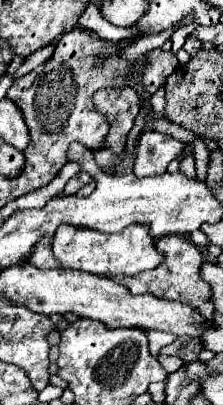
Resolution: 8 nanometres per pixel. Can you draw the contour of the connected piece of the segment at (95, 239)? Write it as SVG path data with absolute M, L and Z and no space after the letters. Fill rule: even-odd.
M135 224L119 234L105 234L91 228L77 226L59 226L53 236L53 254L63 268L83 270L97 276L135 276L143 270L157 268L163 256L155 250L155 240L149 236L147 224Z

